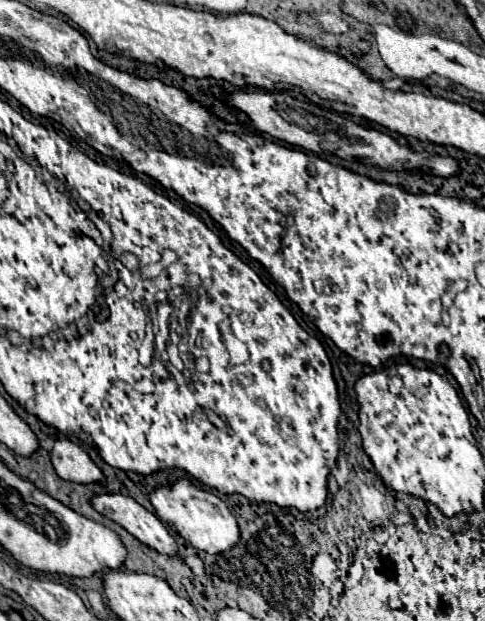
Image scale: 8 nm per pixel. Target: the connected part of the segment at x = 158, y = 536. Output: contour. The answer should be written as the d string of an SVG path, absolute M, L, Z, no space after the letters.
M99 493L91 497L91 505L101 515L125 527L133 537L137 537L147 547L167 555L177 553L175 539L167 531L167 527L157 519L157 515L147 511L133 497L121 493Z

